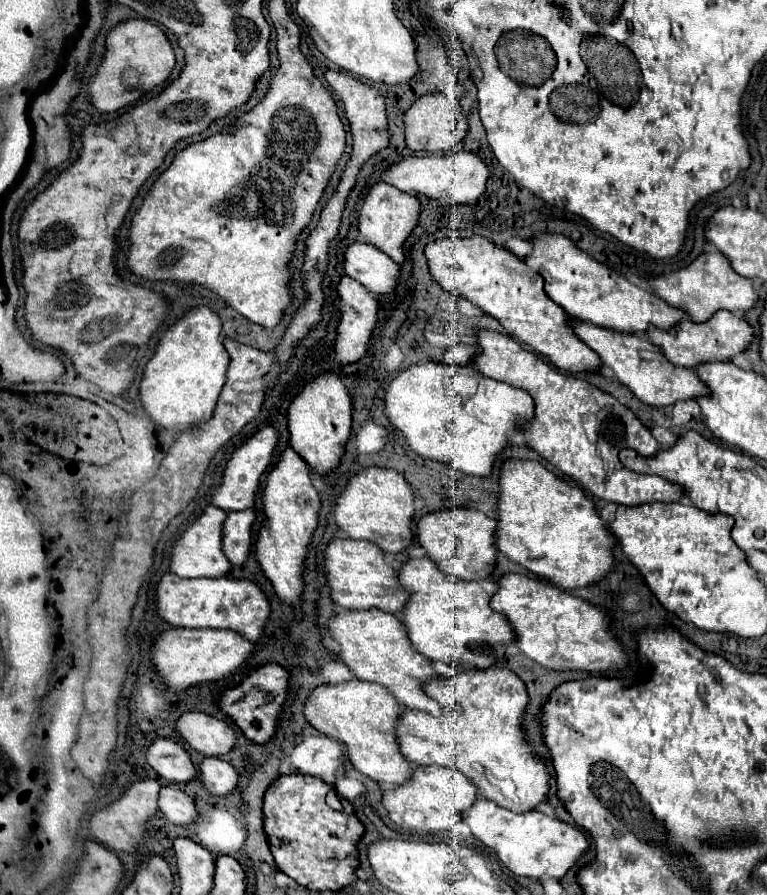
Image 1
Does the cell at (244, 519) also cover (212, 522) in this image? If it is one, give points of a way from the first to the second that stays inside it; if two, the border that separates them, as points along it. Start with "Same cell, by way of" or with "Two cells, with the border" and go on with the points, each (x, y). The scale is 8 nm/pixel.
Two cells, with the border (228, 512), (228, 517), (224, 524), (223, 549), (225, 555), (228, 556), (229, 561), (231, 561), (231, 563), (234, 566)

